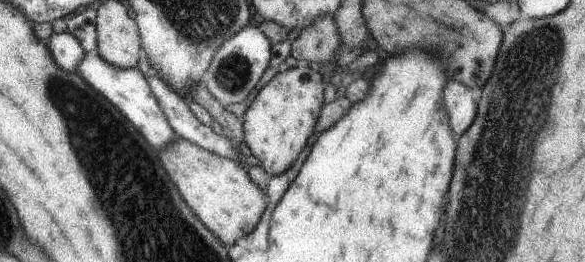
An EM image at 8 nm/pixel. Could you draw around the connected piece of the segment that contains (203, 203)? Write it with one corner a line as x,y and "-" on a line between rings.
181,138
157,152
184,201
225,246
234,245
256,229
267,207
267,192
248,177
239,162

